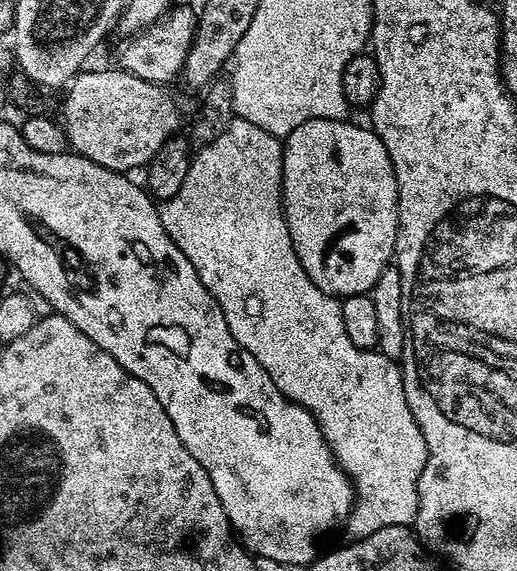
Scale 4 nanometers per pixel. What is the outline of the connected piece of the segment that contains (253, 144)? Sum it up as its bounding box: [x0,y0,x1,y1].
[158,118,427,540]

